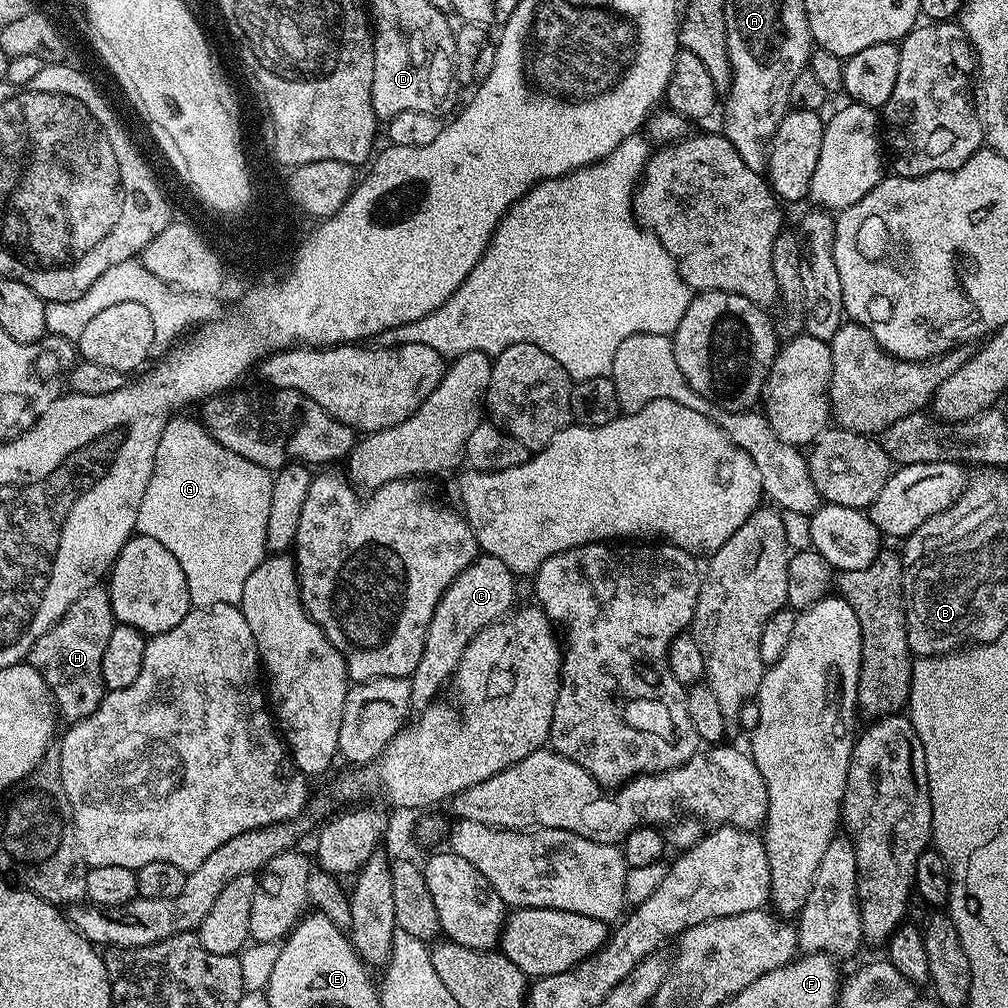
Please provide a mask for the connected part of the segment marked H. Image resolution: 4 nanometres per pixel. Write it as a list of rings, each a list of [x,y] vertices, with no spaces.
[[[107,587],[88,588],[62,614],[62,618],[30,650],[27,663],[42,674],[46,686],[52,692],[57,713],[68,722],[75,722],[94,714],[104,701],[106,689],[102,678],[102,653],[114,627],[112,607]]]

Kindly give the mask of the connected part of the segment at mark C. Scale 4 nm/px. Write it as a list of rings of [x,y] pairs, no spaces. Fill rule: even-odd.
[[[477,555],[476,560],[458,578],[454,578],[438,606],[434,618],[430,618],[430,630],[426,630],[426,646],[422,646],[422,658],[411,674],[412,702],[427,706],[437,699],[443,684],[447,685],[456,674],[456,667],[466,646],[489,624],[503,620],[513,611],[516,600],[517,577],[498,558]]]

